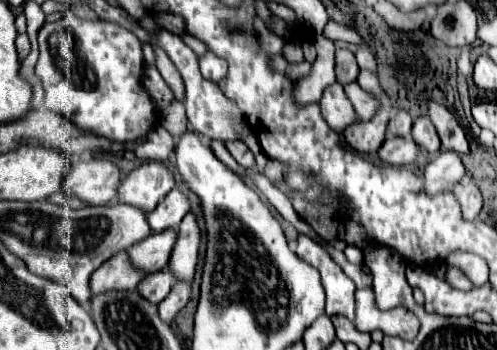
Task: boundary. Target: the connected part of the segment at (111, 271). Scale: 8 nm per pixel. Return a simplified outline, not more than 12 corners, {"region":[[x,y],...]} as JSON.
{"region":[[125,252],[111,256],[89,278],[91,294],[133,290],[145,274]]}

